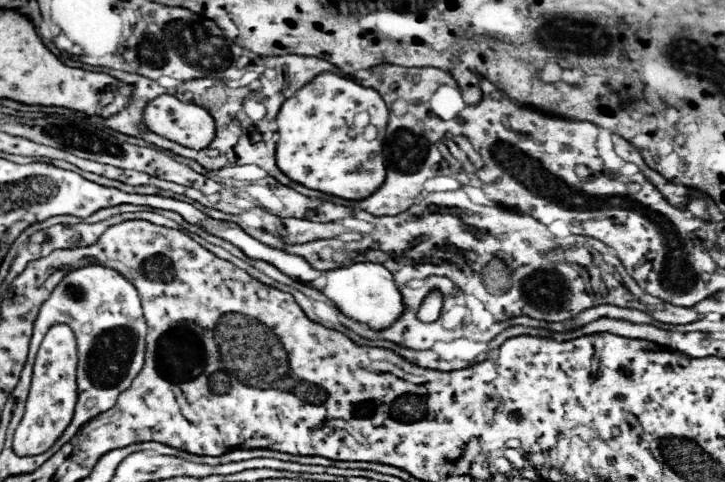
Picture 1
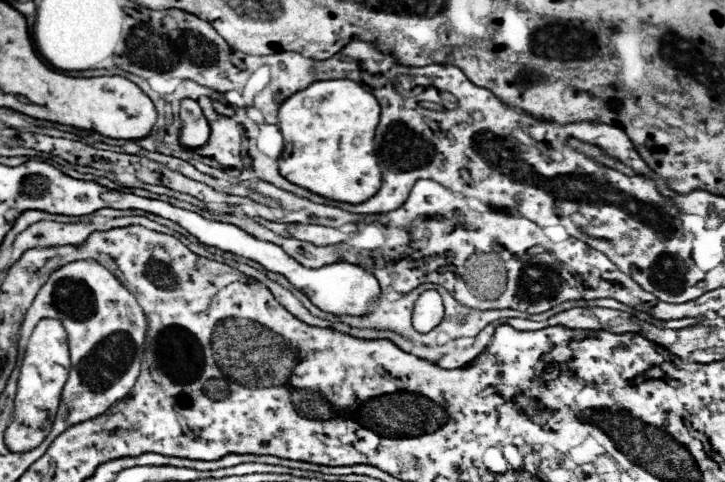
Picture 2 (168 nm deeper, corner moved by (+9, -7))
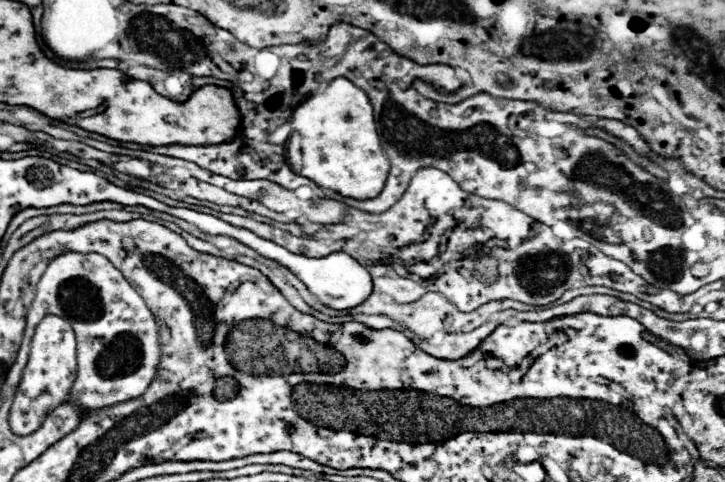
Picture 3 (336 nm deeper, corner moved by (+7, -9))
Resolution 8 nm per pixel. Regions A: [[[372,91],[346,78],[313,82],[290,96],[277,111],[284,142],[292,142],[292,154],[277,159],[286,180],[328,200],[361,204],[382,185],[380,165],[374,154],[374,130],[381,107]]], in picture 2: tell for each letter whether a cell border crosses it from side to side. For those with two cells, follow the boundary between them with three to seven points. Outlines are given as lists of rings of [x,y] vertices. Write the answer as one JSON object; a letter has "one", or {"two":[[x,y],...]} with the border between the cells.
{"A":"one"}

